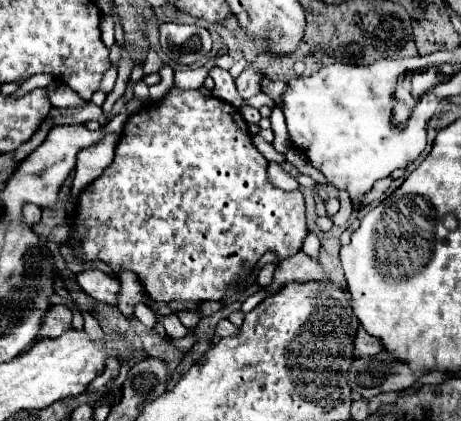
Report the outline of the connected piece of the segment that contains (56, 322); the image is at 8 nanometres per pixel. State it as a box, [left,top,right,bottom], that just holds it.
[38,304,72,340]

